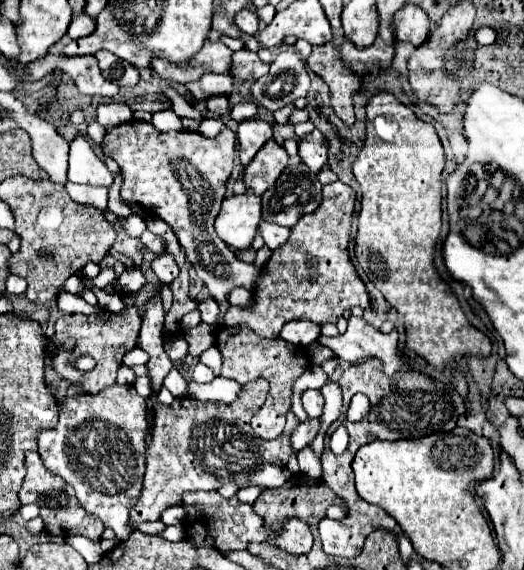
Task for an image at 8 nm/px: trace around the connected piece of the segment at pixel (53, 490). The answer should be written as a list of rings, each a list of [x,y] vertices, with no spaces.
[[[29,451],[29,455],[25,457],[25,465],[27,465],[27,475],[23,479],[23,487],[19,491],[19,499],[23,505],[27,503],[35,503],[41,509],[41,519],[45,523],[45,531],[51,535],[59,535],[59,537],[69,537],[69,535],[83,535],[91,541],[99,541],[105,525],[101,523],[101,519],[97,519],[95,515],[87,515],[85,509],[79,507],[77,497],[73,495],[73,487],[69,487],[69,483],[65,483],[61,477],[53,475],[43,463],[41,457],[35,451]]]

